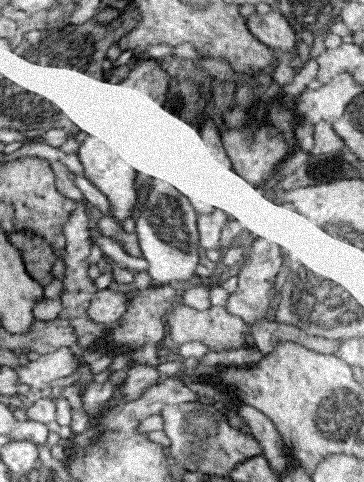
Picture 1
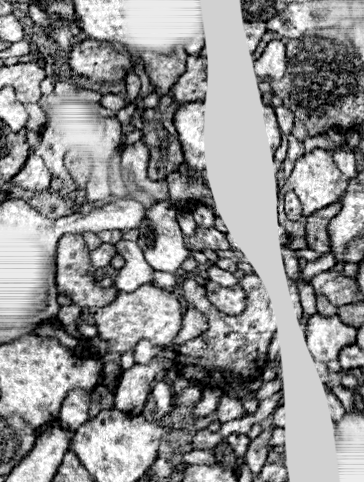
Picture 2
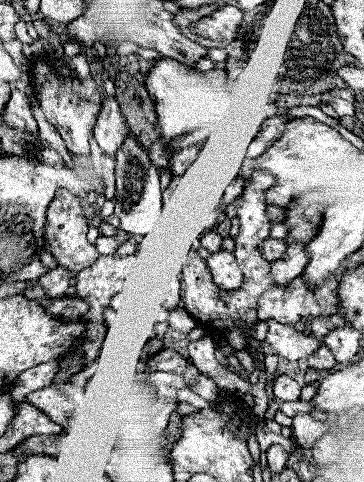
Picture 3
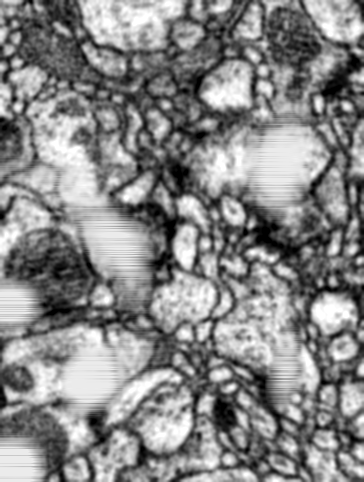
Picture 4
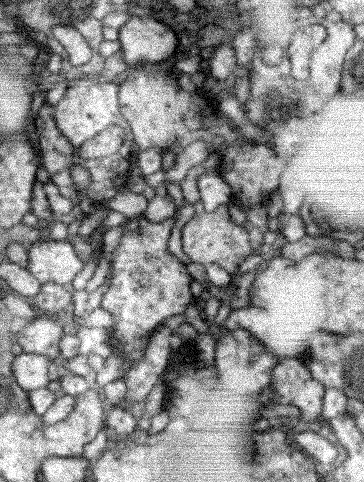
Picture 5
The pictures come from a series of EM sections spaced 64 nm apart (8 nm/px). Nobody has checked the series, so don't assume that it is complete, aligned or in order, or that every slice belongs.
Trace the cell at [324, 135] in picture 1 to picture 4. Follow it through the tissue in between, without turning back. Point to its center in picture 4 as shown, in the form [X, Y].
[40, 179]

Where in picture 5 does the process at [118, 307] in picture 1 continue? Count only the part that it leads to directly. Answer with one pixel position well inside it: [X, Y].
[160, 208]

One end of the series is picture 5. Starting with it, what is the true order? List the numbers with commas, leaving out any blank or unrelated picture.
5, 4, 2, 3, 1

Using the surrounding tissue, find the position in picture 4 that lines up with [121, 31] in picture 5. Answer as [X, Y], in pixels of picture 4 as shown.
[254, 69]

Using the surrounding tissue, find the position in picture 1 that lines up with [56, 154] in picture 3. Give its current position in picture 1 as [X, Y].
[286, 179]

